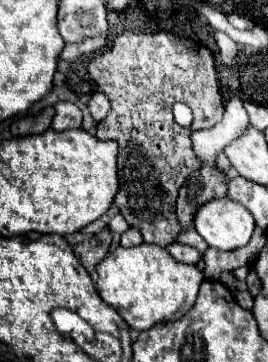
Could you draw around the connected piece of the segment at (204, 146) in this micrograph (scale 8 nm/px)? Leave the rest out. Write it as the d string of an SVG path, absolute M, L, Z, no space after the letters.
M232 97L226 103L224 117L212 129L192 133L192 145L196 155L202 159L202 165L214 165L218 151L224 149L236 137L240 137L248 125L250 117L240 97Z

